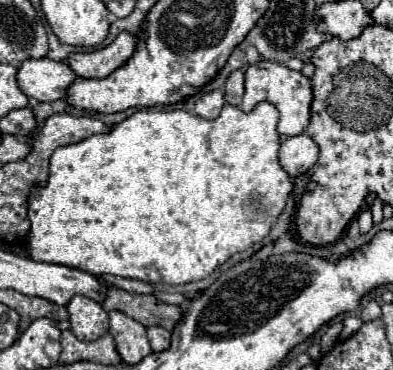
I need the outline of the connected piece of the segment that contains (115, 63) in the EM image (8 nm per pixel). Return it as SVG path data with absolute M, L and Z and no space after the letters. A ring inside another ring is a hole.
M123 31L117 35L117 39L97 51L87 51L87 53L71 53L69 55L69 67L79 75L79 77L89 77L89 79L103 79L111 75L115 69L123 67L131 55L135 53L137 47L137 37L133 33Z

